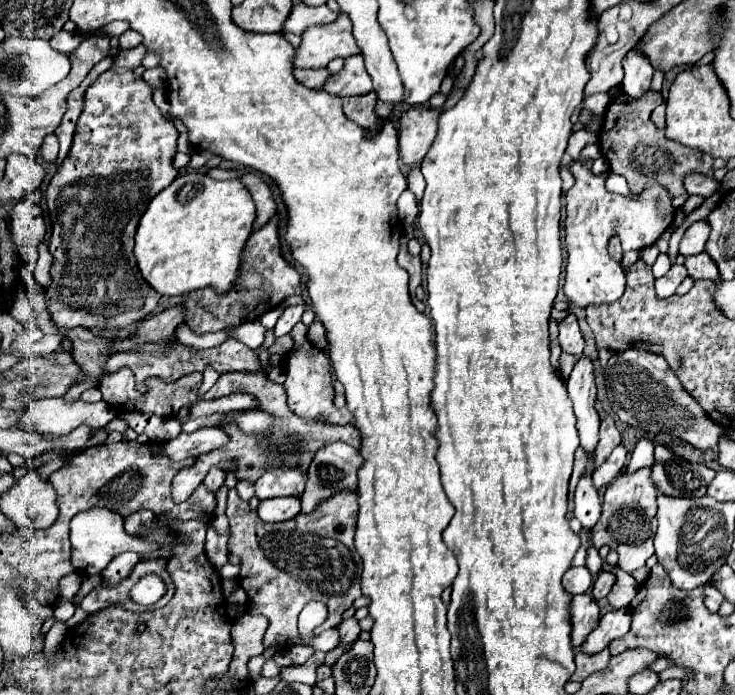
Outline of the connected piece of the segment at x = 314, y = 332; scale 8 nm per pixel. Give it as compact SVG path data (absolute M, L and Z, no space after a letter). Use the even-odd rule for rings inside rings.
M315 319L314 323L309 327L307 338L319 349L326 349L328 346L327 339L325 338L325 329L322 323L317 319Z

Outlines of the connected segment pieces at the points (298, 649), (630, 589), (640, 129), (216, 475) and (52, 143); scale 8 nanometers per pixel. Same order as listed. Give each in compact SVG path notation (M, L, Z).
M294 645L294 647L290 649L290 657L292 657L294 665L306 663L306 659L312 657L312 653L314 653L314 649L312 649L312 647L306 647L306 645Z
M616 571L616 583L614 583L614 587L612 587L612 591L608 593L606 599L608 599L612 609L622 609L622 607L630 605L636 591L638 591L636 579L630 573Z
M620 91L618 95L614 95L604 115L604 123L598 133L598 139L600 139L602 155L610 165L610 171L622 175L628 181L628 187L634 195L640 193L646 183L656 181L664 185L672 197L678 197L684 193L684 185L682 185L684 177L688 173L710 173L714 159L694 147L684 147L680 143L674 143L672 139L666 137L664 129L658 129L652 123L650 115L660 103L662 103L660 93L648 91L640 99L630 99L624 91Z
M212 467L202 483L204 483L204 487L208 487L208 491L216 493L224 485L224 479L226 479L226 473L222 469L218 469L218 467Z
M54 133L44 137L40 155L42 155L42 159L44 159L46 163L56 163L56 159L58 159L58 139L56 139Z

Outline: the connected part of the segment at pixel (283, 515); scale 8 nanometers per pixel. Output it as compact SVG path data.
M276 497L264 499L258 505L258 515L264 523L276 523L292 519L300 513L300 499L296 497Z

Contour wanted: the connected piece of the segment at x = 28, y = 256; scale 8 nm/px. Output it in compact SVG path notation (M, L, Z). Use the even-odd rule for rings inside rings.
M22 199L14 205L10 215L10 231L16 249L20 251L23 266L20 268L20 280L24 283L29 299L42 295L44 288L35 281L33 271L38 261L38 243L46 235L44 211L30 199Z

